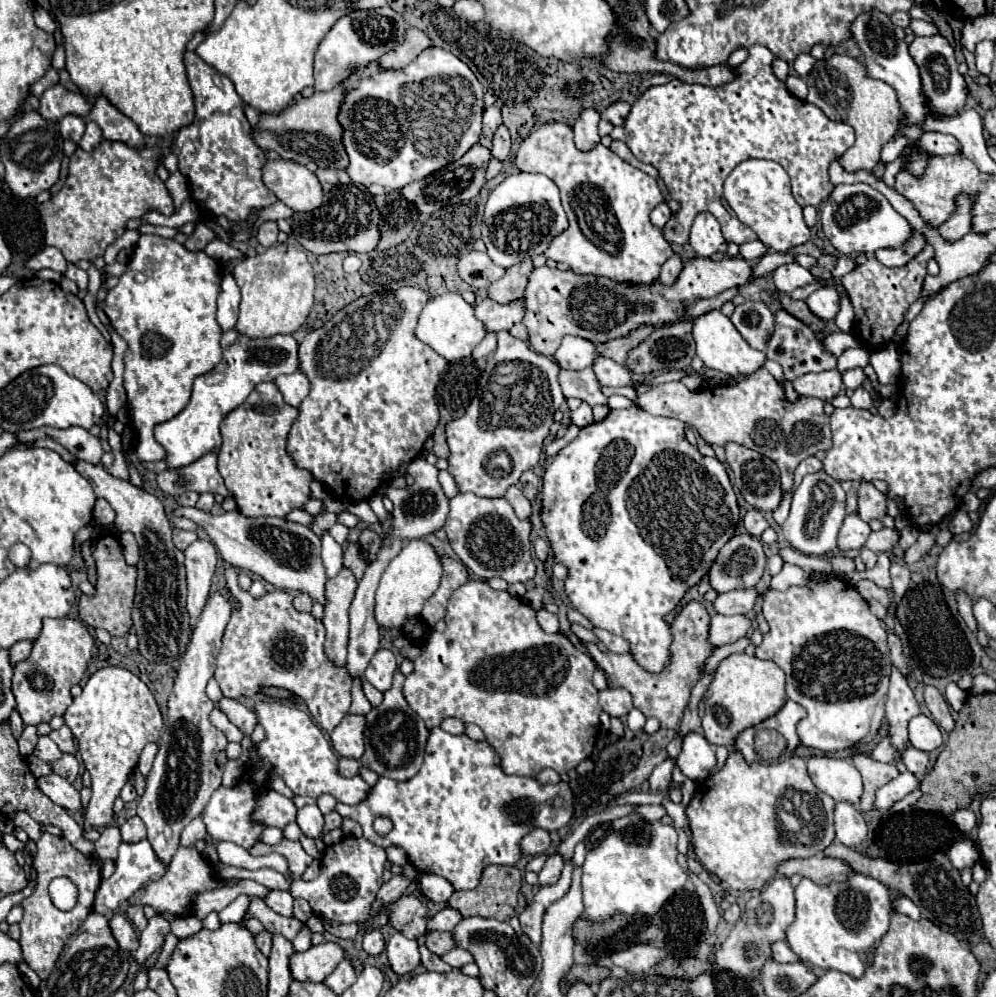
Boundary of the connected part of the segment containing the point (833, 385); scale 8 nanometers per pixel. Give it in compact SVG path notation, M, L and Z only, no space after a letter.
M831 369L821 373L807 373L795 379L793 387L799 395L831 401L843 389L843 381L841 381L841 373L837 369Z

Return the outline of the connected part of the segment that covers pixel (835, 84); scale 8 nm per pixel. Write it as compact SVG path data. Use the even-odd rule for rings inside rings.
M831 55L815 63L813 71L807 77L809 95L807 101L819 107L831 121L843 121L855 129L855 145L849 147L841 157L845 171L873 171L879 163L881 147L891 141L901 125L901 109L895 97L895 91L879 79L867 75L867 69L853 57Z

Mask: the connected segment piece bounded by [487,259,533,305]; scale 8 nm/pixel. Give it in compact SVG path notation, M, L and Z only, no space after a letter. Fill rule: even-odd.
M531 259L509 267L505 271L505 275L487 289L487 297L497 301L497 303L501 303L501 305L507 305L507 303L513 303L517 299L523 299L525 287L527 287L527 279L529 279L531 271L533 271Z

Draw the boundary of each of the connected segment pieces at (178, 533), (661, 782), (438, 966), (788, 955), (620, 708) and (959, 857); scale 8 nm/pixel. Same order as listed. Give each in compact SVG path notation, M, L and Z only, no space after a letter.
M181 529L173 531L173 543L181 551L185 551L195 539L197 539L197 533L193 533L193 531L181 531Z
M667 759L663 763L657 765L651 773L651 777L647 779L649 781L649 789L659 793L663 791L669 783L671 783L671 769L676 765L675 759Z
M421 945L419 951L421 951L421 963L427 971L435 971L435 973L449 973L451 971L451 967L447 963L443 963L439 955L431 953L425 945Z
M777 941L771 945L771 953L773 959L779 963L789 963L789 961L799 961L799 957L789 949L789 945L785 941Z
M617 687L603 689L599 693L599 705L611 717L623 717L633 709L631 693L627 689L617 689Z
M971 839L953 843L947 855L949 855L951 863L955 865L955 869L959 869L959 871L973 865L979 859L979 851L977 851L977 847L975 847L975 843Z

